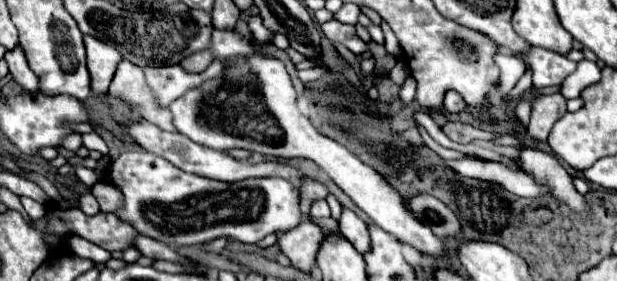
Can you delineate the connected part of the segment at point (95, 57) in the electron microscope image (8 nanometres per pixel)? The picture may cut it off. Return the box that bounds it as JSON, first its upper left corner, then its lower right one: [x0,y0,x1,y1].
[85,36,123,94]

